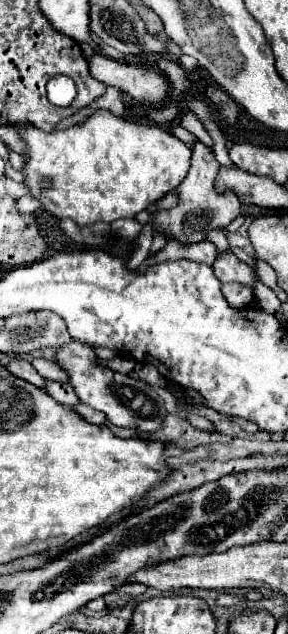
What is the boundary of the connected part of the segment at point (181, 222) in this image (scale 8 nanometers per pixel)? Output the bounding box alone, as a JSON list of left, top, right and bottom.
[153,141,241,243]

